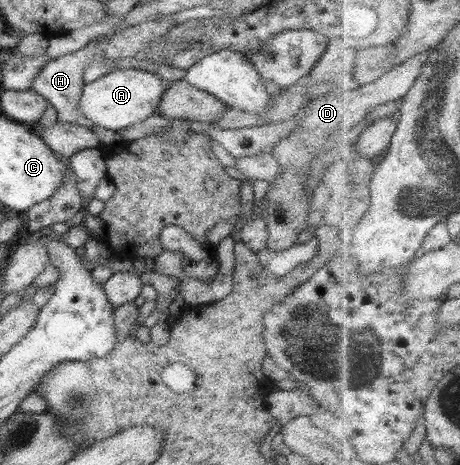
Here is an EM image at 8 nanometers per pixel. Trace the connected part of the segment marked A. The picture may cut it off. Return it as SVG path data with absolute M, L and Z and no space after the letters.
M115 69L114 72L104 74L94 82L84 83L79 112L92 125L120 132L123 128L159 114L157 109L160 107L160 99L170 85L172 80L167 80L148 70Z

